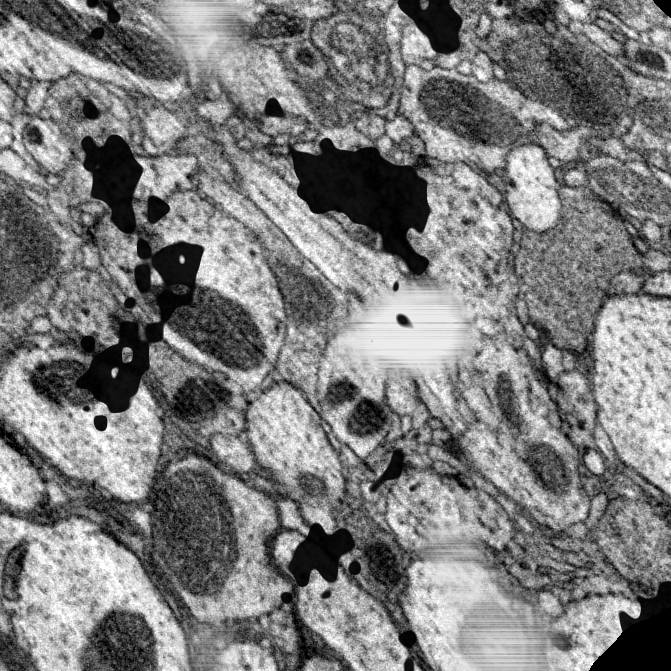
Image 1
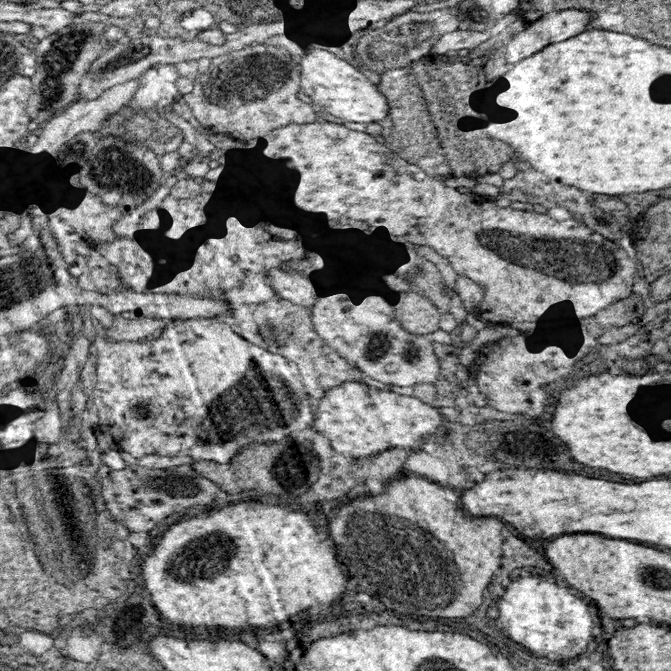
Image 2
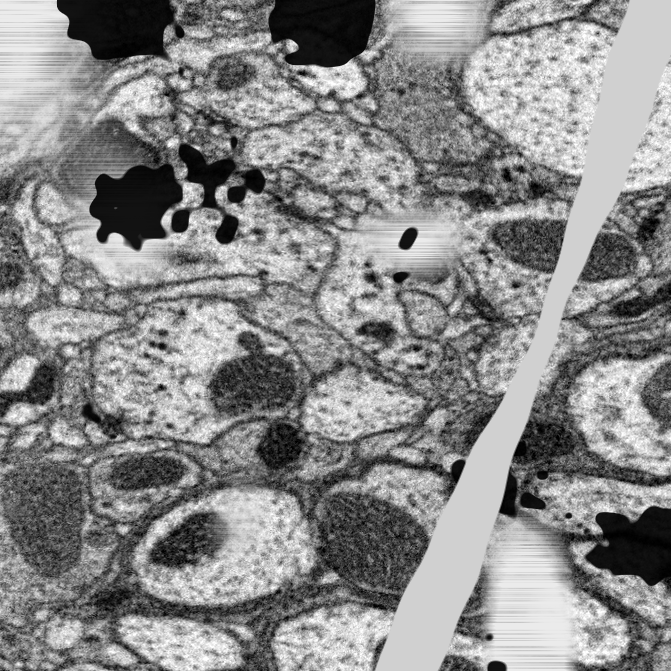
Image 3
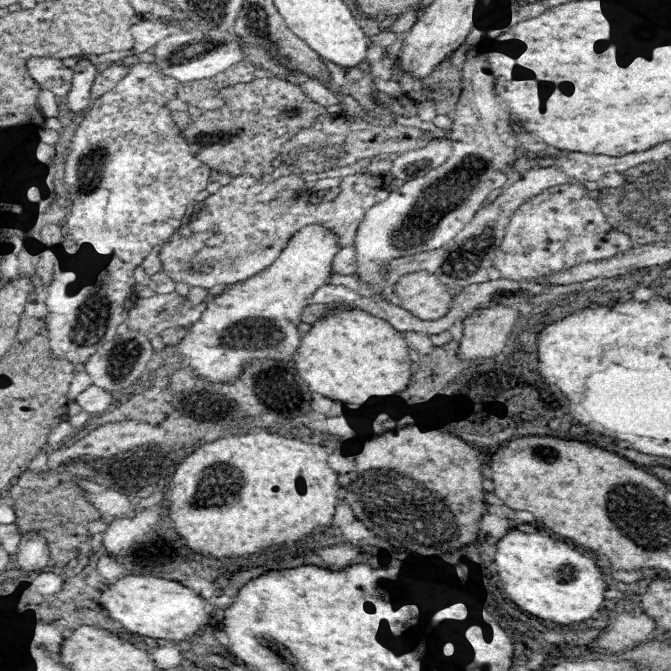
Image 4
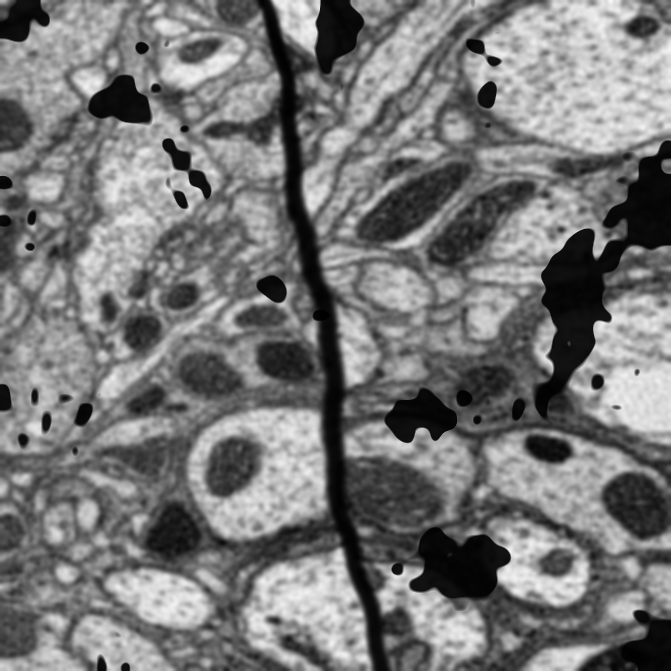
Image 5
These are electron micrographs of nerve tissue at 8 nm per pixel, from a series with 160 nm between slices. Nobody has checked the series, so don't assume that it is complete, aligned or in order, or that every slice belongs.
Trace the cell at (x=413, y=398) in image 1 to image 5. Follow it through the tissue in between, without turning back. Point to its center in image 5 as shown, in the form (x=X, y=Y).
(x=393, y=286)

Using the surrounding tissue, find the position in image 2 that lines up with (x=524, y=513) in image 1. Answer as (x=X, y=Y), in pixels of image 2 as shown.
(x=593, y=317)

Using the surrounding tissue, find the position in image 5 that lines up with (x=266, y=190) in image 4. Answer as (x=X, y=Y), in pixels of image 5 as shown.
(x=279, y=188)

